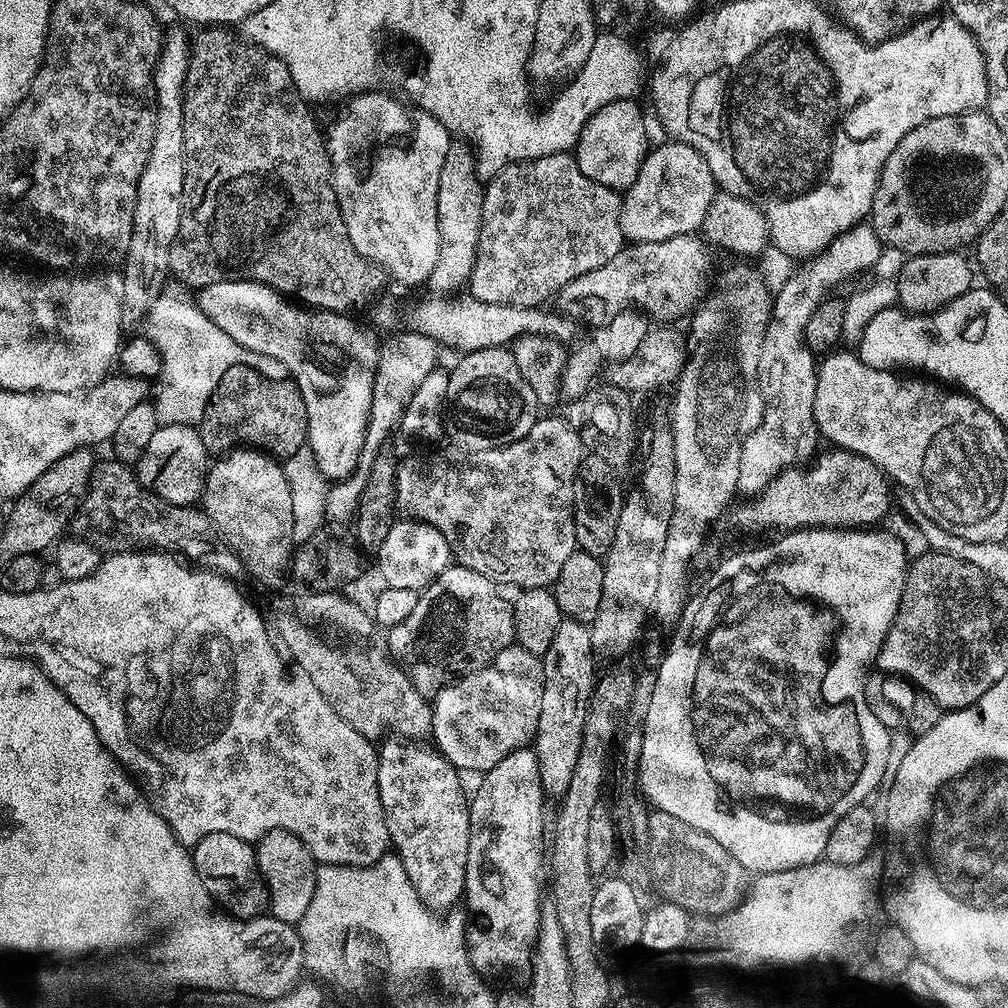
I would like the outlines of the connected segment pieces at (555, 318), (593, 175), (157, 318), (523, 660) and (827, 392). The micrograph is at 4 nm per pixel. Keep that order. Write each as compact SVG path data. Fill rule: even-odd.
M471 293L464 296L450 296L442 299L437 295L429 295L425 299L426 319L423 320L423 335L434 339L441 347L454 348L457 353L473 352L478 349L503 347L510 340L519 339L524 335L540 335L553 338L559 343L568 344L576 332L575 324L568 318L550 312L543 307L514 307L504 303L482 302ZM441 300L446 300L441 302Z
M635 99L615 100L606 106L602 106L602 110L595 112L586 122L586 126L582 130L582 134L578 138L574 149L578 166L582 170L582 174L586 174L586 178L590 178L607 188L615 188L617 190L627 190L634 182L644 157L650 151L646 126L644 125L646 116L645 113L640 113L640 108L636 103Z
M179 282L169 283L158 294L142 321L142 332L160 352L162 361L164 385L154 392L156 417L160 425L198 426L212 391L218 382L222 382L222 374L226 374L230 366L247 364L249 368L264 370L270 364L266 354L242 346L222 331L200 309L197 297Z
M519 646L503 648L492 663L482 670L461 676L436 693L432 704L432 732L436 736L435 747L441 756L449 760L461 773L489 772L506 754L523 748L535 737L538 714L542 710L542 686L544 685L544 662L539 655Z
M833 351L819 361L816 370L816 389L814 390L814 418L821 437L824 436L838 448L847 448L873 460L885 471L888 469L888 440L928 440L932 428L997 428L1000 423L983 408L974 396L959 390L949 390L936 382L923 384L920 380L903 380L903 375L895 371L878 370L866 366L855 351Z

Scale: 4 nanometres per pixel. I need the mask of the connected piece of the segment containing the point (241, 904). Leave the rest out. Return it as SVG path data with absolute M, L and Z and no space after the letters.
M206 834L191 849L192 864L204 880L206 890L216 899L216 903L233 916L251 920L268 908L268 887L260 876L256 864L256 850L249 841L234 838L234 834Z

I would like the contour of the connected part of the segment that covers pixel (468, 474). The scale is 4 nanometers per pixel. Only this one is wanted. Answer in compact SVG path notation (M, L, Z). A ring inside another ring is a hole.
M548 416L537 419L533 426L522 438L518 438L509 444L500 444L497 448L470 448L455 446L448 448L445 452L428 452L425 456L408 456L401 459L396 465L396 506L405 517L421 520L423 524L434 526L446 538L448 549L452 552L455 563L470 570L478 570L489 576L491 580L504 584L517 584L517 589L530 587L544 587L555 585L558 574L562 572L562 562L574 551L577 551L576 543L576 472L580 468L580 461L586 455L586 444L583 444L581 433L575 423L563 420L560 416ZM480 524L488 528L488 536L480 536Z

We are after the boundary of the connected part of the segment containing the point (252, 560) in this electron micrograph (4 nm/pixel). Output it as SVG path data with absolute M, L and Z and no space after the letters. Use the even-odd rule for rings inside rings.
M241 446L211 465L204 483L202 510L212 520L212 526L221 537L226 539L227 547L231 548L241 560L247 575L253 576L260 584L268 588L280 588L284 579L290 576L292 557L294 555L294 511L290 496L290 483L286 480L281 461L268 455L267 452L253 450Z

